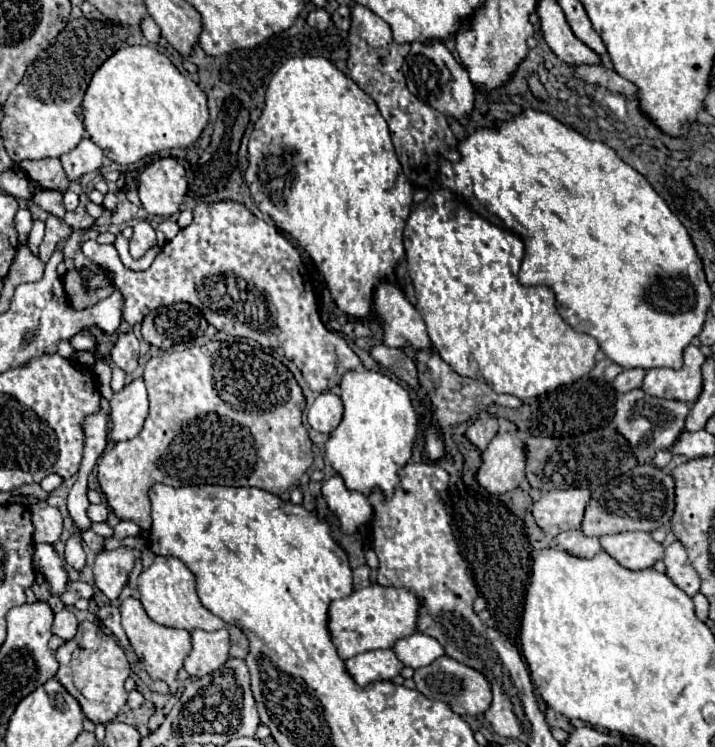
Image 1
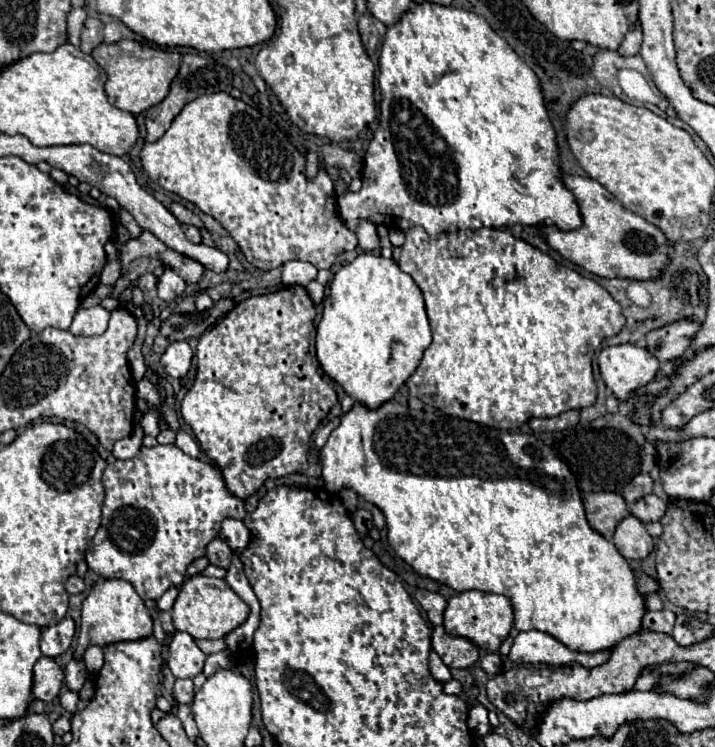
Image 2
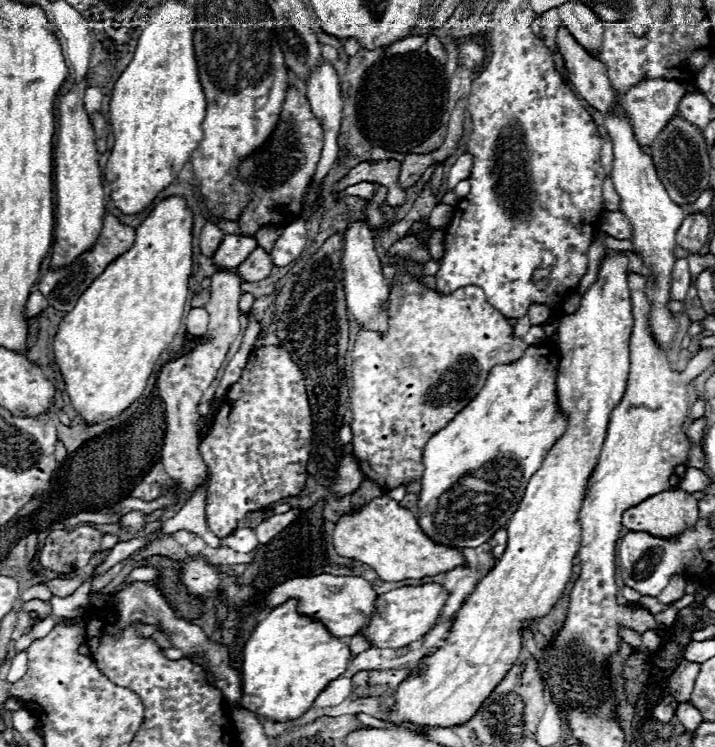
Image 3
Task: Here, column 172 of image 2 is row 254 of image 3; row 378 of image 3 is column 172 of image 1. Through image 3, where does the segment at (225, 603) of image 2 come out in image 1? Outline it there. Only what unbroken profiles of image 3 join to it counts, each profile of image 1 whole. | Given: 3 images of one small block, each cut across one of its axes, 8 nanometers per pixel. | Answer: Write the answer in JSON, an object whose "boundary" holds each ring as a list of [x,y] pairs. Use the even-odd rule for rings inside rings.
{"boundary":[[[156,556],[152,566],[142,570],[140,578],[138,578],[138,592],[140,592],[140,602],[144,604],[146,614],[162,624],[162,626],[170,626],[170,628],[184,628],[184,630],[220,630],[226,628],[226,622],[218,616],[214,616],[210,610],[206,610],[200,604],[200,598],[196,596],[196,586],[194,586],[194,574],[184,566],[184,562],[180,562],[174,556]]]}

